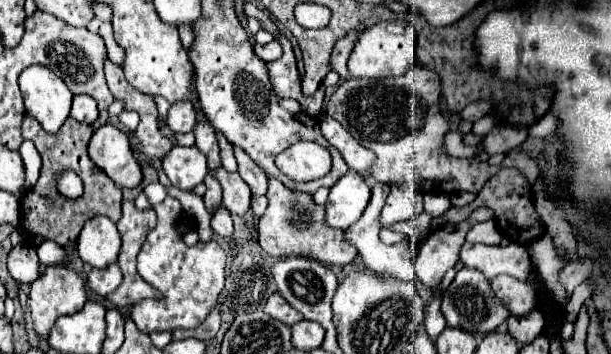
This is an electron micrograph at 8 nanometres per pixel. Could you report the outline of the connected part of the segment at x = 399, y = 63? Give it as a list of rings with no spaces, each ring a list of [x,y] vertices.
[[[381,22],[367,28],[349,58],[351,78],[389,78],[405,74],[415,56],[415,30],[409,22]]]

